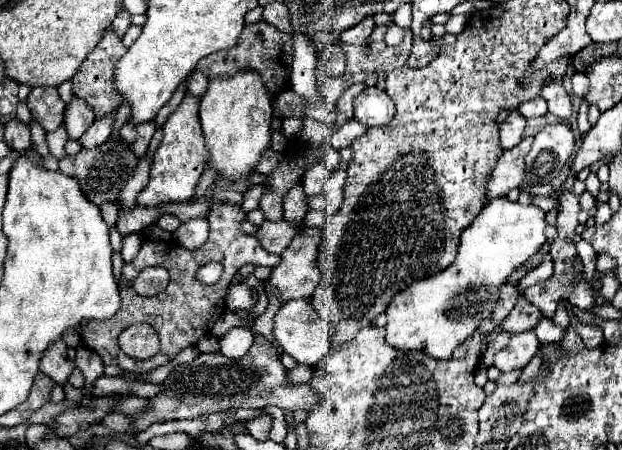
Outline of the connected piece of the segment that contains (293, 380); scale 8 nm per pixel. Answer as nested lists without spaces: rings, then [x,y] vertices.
[[[254,333],[254,345],[240,359],[228,359],[220,353],[202,353],[192,363],[178,365],[164,381],[164,391],[150,399],[152,409],[138,413],[132,419],[136,431],[144,431],[152,423],[172,419],[196,419],[198,415],[226,409],[264,409],[268,405],[276,405],[284,411],[295,411],[292,413],[294,423],[304,423],[307,413],[314,411],[320,403],[318,393],[310,385],[299,385],[309,382],[312,375],[313,369],[304,365],[297,365],[288,371],[280,363],[280,353],[276,347],[264,335]]]

